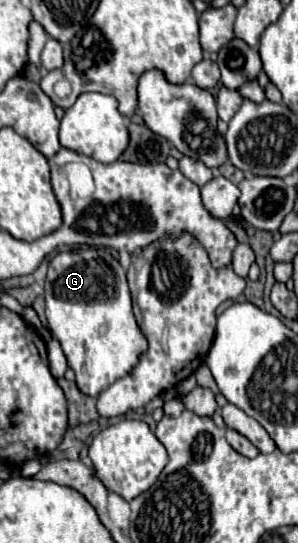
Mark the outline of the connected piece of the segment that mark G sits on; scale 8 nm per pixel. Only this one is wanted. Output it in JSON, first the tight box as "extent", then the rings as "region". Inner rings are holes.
{"extent":[46,249,146,395],"region":[[[72,249],[58,253],[46,277],[46,317],[60,341],[82,393],[98,395],[134,369],[146,351],[146,339],[134,319],[132,299],[122,265],[104,249]]]}

